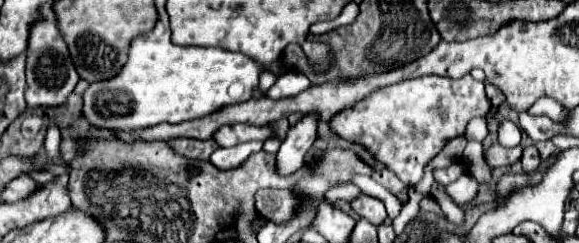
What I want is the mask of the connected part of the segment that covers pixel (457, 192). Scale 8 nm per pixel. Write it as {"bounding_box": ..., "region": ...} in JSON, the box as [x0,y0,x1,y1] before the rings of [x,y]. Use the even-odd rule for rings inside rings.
{"bounding_box":[445,167,479,205],"region":[[[465,167],[463,175],[457,181],[449,183],[445,187],[445,191],[455,199],[457,205],[465,205],[465,203],[469,203],[469,201],[473,201],[477,197],[479,181],[473,181],[473,177],[469,175],[469,167]]]}

